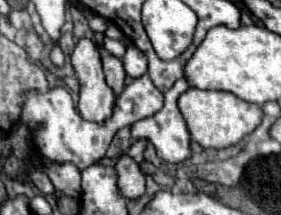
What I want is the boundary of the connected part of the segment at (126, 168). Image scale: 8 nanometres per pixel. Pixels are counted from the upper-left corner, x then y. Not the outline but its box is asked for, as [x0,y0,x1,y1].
[115,156,145,198]

